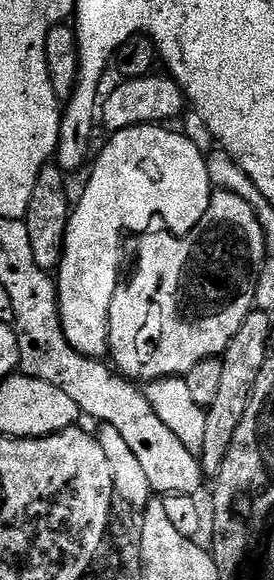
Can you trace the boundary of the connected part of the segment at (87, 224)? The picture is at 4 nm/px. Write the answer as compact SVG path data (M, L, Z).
M150 124L148 126L134 126L132 130L124 132L117 132L112 135L113 138L101 150L101 155L92 163L91 169L88 171L89 183L85 186L85 191L81 194L81 199L76 199L75 205L72 207L69 215L69 227L65 233L65 251L61 257L61 264L55 274L55 285L57 287L57 307L61 309L61 327L65 333L65 338L69 343L79 351L80 354L85 355L90 360L96 358L106 357L109 349L109 315L107 313L113 293L119 288L119 281L117 282L117 269L121 266L121 246L117 243L117 230L130 230L133 234L141 234L149 225L152 224L156 218L162 218L167 225L173 230L189 230L189 232L196 231L197 225L203 220L203 216L209 207L209 200L213 197L215 190L211 185L209 176L209 163L206 155L201 155L201 150L189 138L184 138L181 134L172 134L169 128L161 124Z

